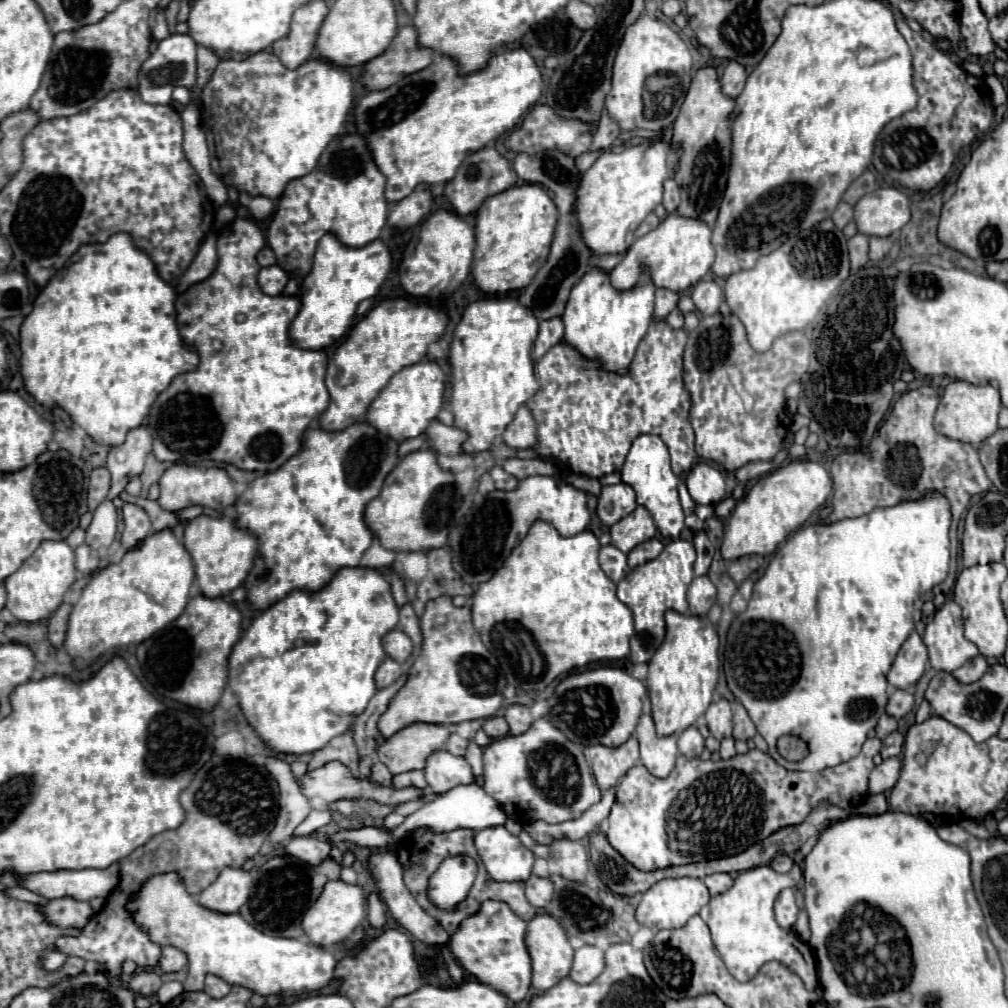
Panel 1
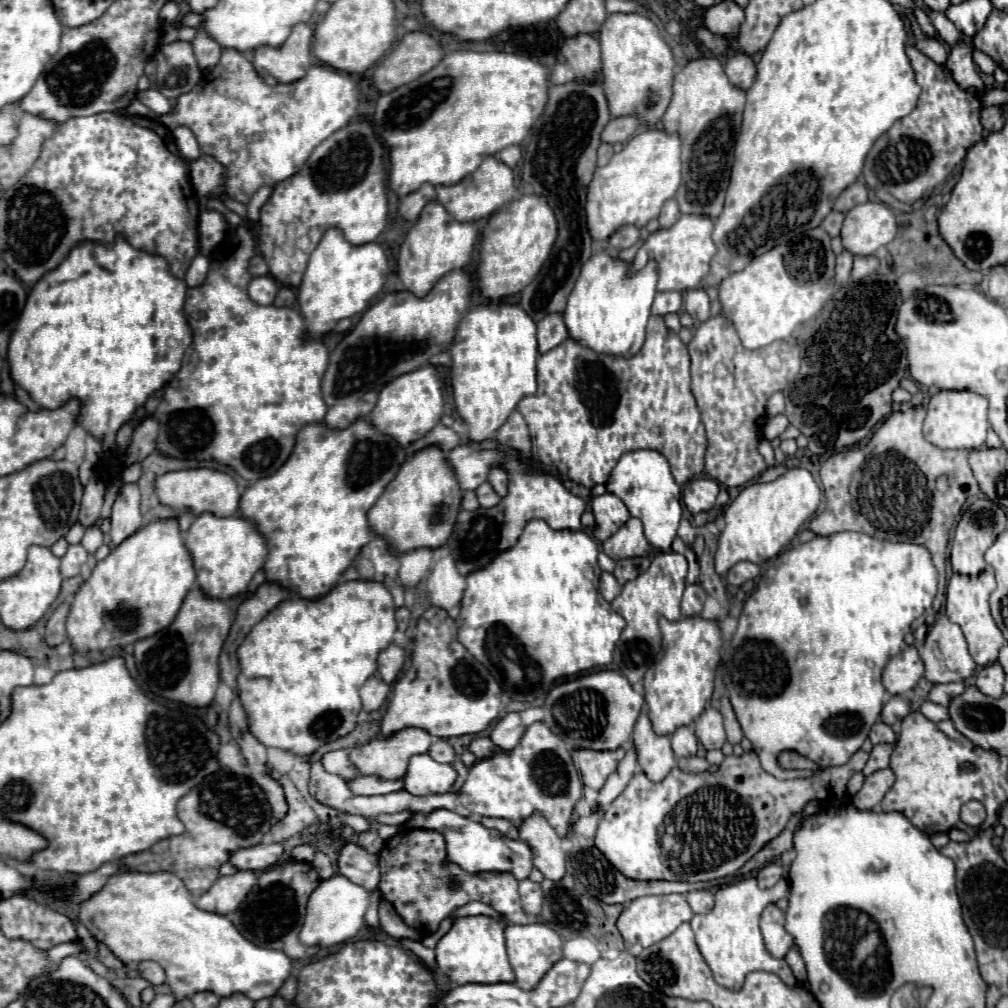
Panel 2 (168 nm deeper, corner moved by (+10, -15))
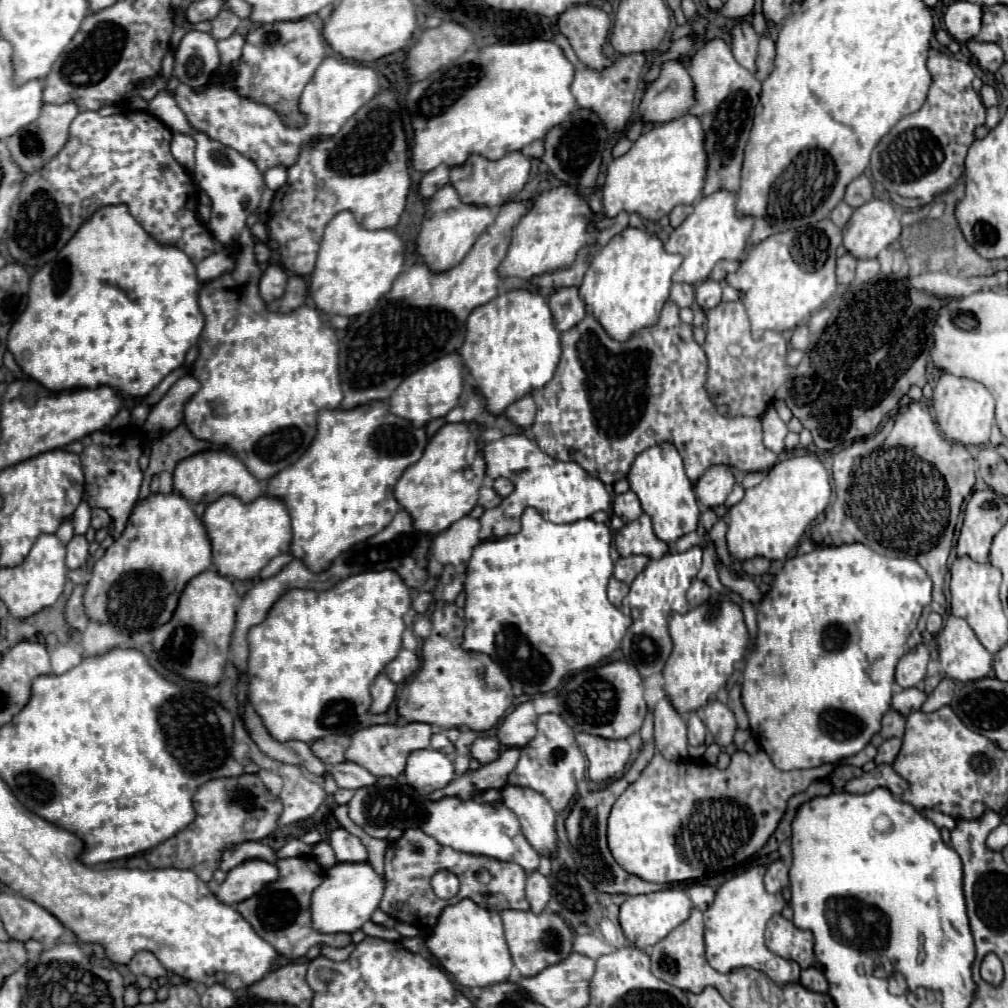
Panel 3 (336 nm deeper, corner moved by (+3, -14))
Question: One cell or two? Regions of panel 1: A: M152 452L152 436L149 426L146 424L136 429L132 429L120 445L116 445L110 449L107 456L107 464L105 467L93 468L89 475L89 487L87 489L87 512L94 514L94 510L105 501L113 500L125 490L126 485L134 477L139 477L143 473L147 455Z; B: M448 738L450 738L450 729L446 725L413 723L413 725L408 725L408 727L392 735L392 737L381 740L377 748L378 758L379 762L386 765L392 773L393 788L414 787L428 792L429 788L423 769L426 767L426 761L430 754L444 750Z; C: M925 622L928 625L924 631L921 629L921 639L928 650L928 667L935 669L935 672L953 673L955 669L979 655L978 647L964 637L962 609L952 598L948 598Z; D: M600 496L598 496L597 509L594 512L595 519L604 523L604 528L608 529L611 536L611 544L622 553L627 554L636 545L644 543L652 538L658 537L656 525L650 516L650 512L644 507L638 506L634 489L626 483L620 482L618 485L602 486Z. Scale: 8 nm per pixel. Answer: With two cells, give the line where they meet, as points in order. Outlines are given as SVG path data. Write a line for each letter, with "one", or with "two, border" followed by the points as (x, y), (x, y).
A: two, border (105, 467), (110, 476), (107, 497)
B: two, border (422, 770), (406, 770), (393, 776)
C: one
D: two, border (637, 505), (631, 512), (616, 521), (608, 529)

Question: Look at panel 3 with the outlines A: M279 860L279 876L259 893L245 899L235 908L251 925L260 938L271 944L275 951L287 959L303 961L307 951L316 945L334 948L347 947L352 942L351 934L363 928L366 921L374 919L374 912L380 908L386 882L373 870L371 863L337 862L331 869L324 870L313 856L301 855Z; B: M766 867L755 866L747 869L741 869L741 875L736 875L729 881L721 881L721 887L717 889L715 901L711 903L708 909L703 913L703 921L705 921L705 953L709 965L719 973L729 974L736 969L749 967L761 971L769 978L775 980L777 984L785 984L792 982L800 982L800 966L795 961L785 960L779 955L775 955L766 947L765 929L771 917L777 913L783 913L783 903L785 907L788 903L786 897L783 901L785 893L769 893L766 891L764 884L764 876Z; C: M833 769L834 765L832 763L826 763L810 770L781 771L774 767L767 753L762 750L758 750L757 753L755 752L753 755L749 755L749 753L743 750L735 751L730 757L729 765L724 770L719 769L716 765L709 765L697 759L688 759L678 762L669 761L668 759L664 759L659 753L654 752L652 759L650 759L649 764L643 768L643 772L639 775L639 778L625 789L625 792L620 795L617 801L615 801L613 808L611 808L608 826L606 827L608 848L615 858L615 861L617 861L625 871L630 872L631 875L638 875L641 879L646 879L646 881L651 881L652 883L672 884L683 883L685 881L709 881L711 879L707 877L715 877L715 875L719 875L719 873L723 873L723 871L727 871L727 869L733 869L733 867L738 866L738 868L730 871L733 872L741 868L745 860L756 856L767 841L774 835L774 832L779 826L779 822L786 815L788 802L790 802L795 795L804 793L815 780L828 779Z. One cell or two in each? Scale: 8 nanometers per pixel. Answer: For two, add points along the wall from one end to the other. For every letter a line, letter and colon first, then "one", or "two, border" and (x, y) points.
A: two, border (326, 870), (323, 879), (311, 894), (309, 902), (311, 925), (319, 933), (350, 934)
B: one
C: one

